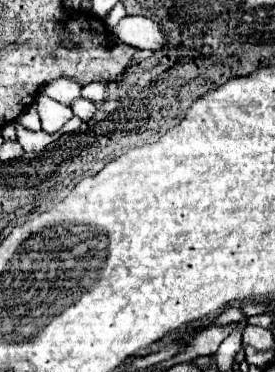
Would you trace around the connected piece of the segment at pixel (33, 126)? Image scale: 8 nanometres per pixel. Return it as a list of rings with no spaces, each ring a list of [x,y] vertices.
[[[28,107],[16,121],[18,121],[24,129],[28,129],[28,131],[40,131],[40,117],[38,117],[38,113],[36,113],[34,107]]]

